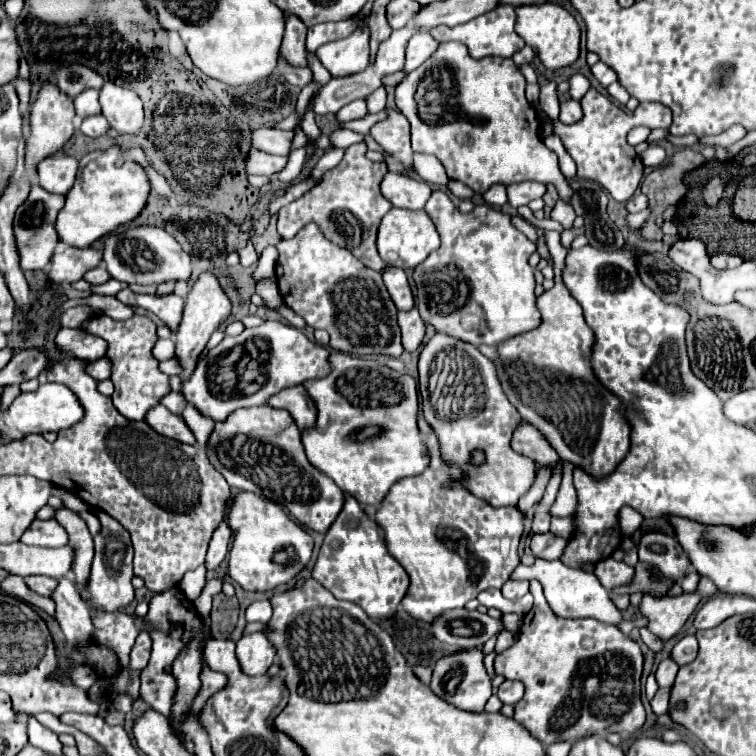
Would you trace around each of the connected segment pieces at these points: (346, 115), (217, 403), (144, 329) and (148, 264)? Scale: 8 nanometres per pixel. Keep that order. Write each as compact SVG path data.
M354 100L352 104L344 106L340 112L338 112L338 120L340 122L350 122L350 120L358 120L358 118L364 118L368 114L368 108L366 108L366 100Z
M268 320L258 328L246 328L240 336L226 336L216 350L210 350L208 356L196 364L194 372L182 384L182 394L200 414L212 420L226 420L226 416L232 414L236 408L262 406L268 402L270 396L278 394L284 388L304 384L306 380L328 376L332 372L328 358L330 358L330 350L312 342L302 330L288 326L284 322Z
M98 314L82 324L82 330L96 334L108 342L108 358L112 360L112 382L114 382L114 406L128 420L144 420L146 412L160 404L160 400L170 394L170 382L158 368L158 360L152 356L152 346L156 342L156 326L146 316L132 316L128 320L116 322L104 314Z
M142 226L130 228L122 234L104 238L104 264L114 280L126 284L162 284L162 282L188 282L192 274L192 260L182 246L162 228Z

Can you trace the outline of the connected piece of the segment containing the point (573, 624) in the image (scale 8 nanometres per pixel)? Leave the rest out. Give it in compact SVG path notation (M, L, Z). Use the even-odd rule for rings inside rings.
M536 580L530 582L530 592L534 606L524 616L518 640L494 660L498 674L524 684L524 696L514 706L514 720L524 724L544 746L558 740L574 742L592 734L634 734L646 720L640 702L644 662L640 646L612 624L594 618L558 618Z

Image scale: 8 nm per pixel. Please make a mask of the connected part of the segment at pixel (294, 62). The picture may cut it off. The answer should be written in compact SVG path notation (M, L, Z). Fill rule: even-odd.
M288 16L284 44L282 44L280 54L284 56L284 60L290 66L298 66L298 68L308 66L308 60L306 60L306 32L308 32L308 28L304 24L300 24L300 20L296 20L296 16Z

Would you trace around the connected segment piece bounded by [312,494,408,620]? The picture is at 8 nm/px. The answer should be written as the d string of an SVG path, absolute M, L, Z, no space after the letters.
M344 494L344 508L326 532L312 576L340 600L356 602L370 618L388 618L396 614L400 600L408 590L408 574L400 562L390 556L380 526L366 516L358 500Z

